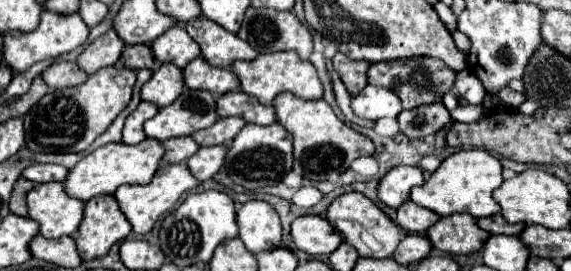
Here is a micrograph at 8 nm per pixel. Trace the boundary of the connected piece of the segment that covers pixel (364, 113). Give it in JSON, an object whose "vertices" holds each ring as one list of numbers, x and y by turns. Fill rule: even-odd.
{"vertices":[[366,86,360,94,352,98,352,110,360,118,380,120,380,118,394,118,402,112,400,98,382,86]]}

